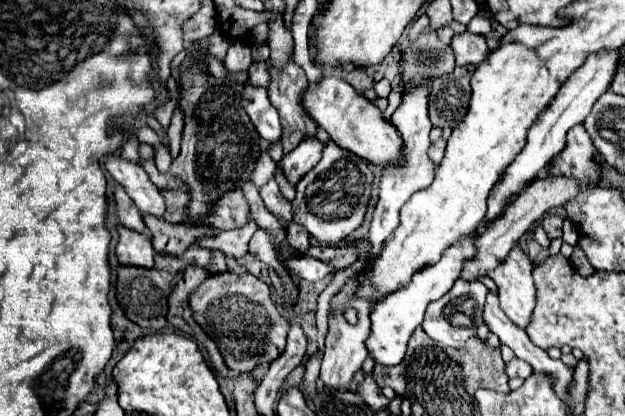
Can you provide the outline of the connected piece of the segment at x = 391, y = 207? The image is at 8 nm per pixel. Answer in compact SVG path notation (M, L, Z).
M410 84L408 92L404 94L402 98L402 104L398 106L398 110L394 112L392 120L394 128L398 130L404 146L404 154L402 154L402 160L400 164L388 164L382 168L382 180L380 180L380 194L378 194L378 202L376 202L376 210L374 210L374 216L372 216L372 222L370 222L370 234L368 234L368 242L370 242L370 256L368 260L374 260L380 252L382 252L382 246L384 246L384 240L398 228L400 220L398 220L398 214L400 214L400 208L406 204L406 200L416 192L416 190L422 190L422 188L428 188L432 184L432 178L434 178L434 168L436 164L430 162L428 158L428 148L430 148L430 118L428 118L428 84L420 84L420 86L414 86Z

